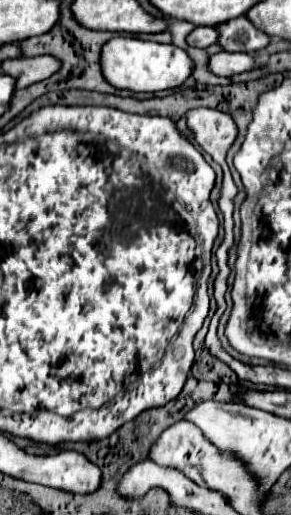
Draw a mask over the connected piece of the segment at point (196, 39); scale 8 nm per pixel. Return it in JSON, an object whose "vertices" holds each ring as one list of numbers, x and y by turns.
{"vertices":[[199,26,199,28,195,28,195,30,187,36,187,42,189,42,191,46,207,48,207,46,211,46,211,44,217,42,217,32,215,32,215,28]]}

